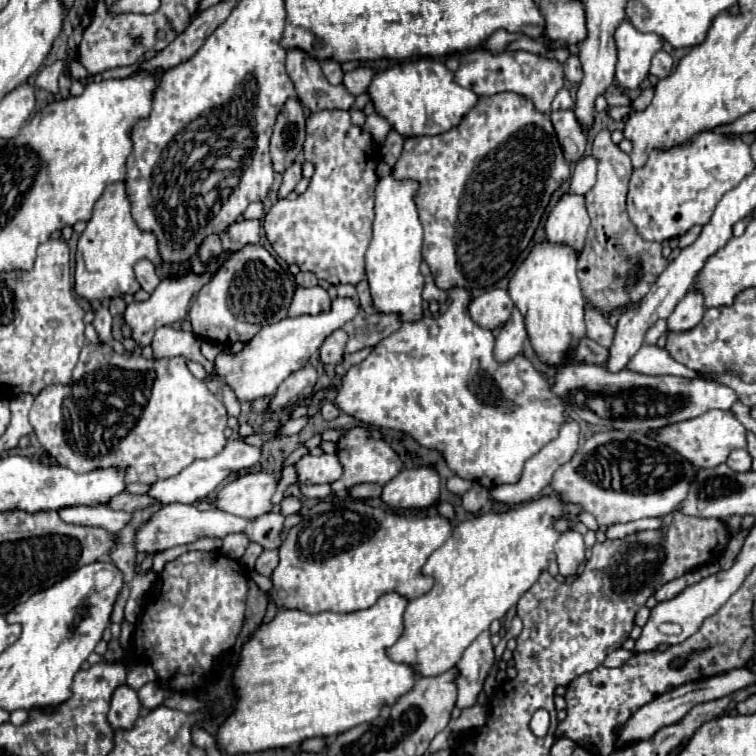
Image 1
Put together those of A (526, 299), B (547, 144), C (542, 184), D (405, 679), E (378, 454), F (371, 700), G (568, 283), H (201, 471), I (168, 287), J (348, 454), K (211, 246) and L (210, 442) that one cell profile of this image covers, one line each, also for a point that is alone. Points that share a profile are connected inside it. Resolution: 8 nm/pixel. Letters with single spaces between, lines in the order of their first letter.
A G
B C
D F
E J
H
I
K
L

